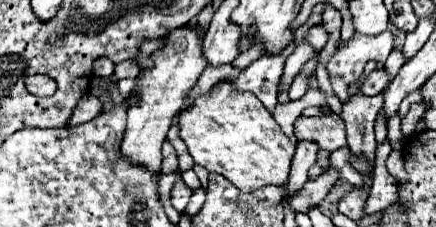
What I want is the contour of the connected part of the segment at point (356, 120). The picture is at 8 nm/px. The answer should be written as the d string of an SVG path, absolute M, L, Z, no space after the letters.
M382 93L373 97L356 94L344 105L342 119L346 123L347 144L350 145L352 155L375 159L378 143L374 139L374 121L382 105Z

